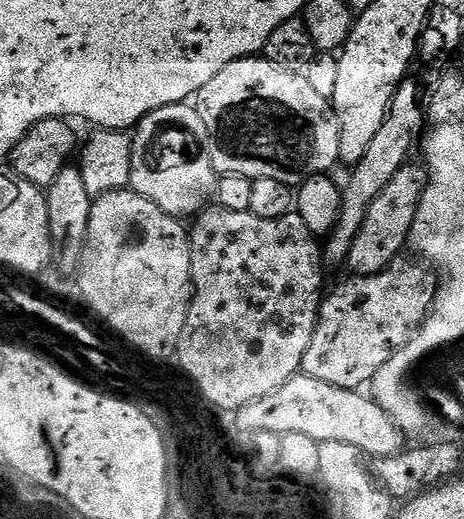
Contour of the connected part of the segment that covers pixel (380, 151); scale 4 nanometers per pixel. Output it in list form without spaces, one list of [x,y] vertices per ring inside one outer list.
[[[413,76],[406,77],[391,100],[389,115],[383,120],[383,128],[379,128],[379,133],[371,142],[371,148],[367,150],[363,160],[352,167],[353,175],[350,176],[349,183],[344,183],[339,220],[333,233],[328,235],[327,245],[323,250],[324,257],[330,263],[344,263],[348,259],[351,246],[355,244],[363,222],[367,220],[367,208],[375,204],[375,196],[379,196],[379,192],[383,192],[383,188],[387,188],[387,184],[395,180],[395,172],[399,172],[410,161],[409,153],[416,142],[418,145],[422,141],[426,129],[427,110],[426,107],[421,107],[421,86]]]

